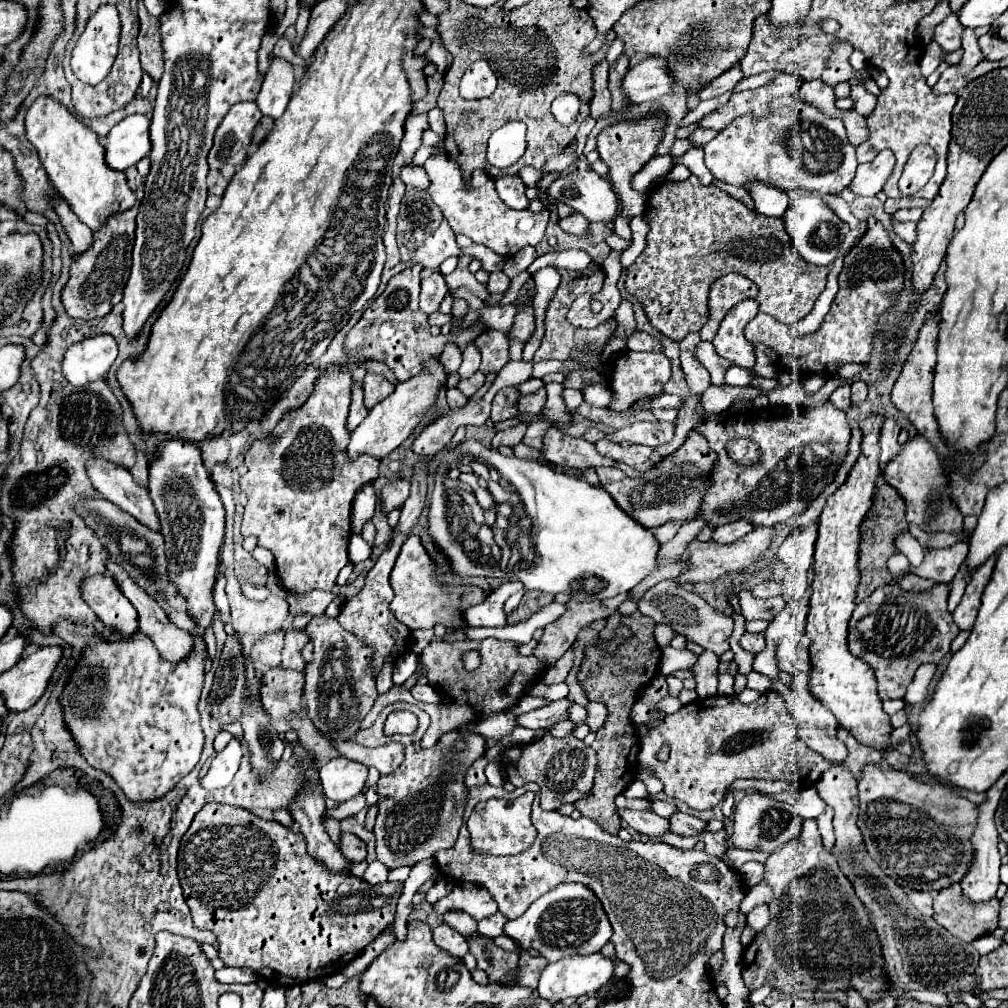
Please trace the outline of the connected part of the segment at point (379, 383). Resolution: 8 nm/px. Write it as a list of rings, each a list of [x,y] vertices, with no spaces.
[[[367,373],[365,381],[363,381],[363,391],[365,391],[365,407],[373,409],[377,403],[381,403],[389,393],[393,393],[395,385],[389,383],[385,377],[381,375],[371,375]]]

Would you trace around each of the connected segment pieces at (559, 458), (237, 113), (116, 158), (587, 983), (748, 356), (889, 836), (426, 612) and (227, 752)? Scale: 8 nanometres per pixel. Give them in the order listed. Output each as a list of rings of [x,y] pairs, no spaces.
[[[549,427],[543,437],[543,457],[559,467],[587,469],[587,467],[611,467],[613,459],[597,453],[595,445],[585,439],[575,439],[561,433],[557,427]]]
[[[253,101],[233,105],[233,109],[227,113],[225,121],[219,125],[215,133],[215,143],[213,149],[209,151],[211,169],[221,171],[225,163],[241,165],[245,161],[253,129],[259,123],[261,115],[263,113]]]
[[[133,113],[119,121],[105,137],[105,161],[115,171],[125,171],[137,165],[151,151],[149,139],[151,119],[143,113]]]
[[[601,951],[589,953],[589,955],[571,955],[561,961],[549,963],[545,967],[545,973],[541,973],[541,981],[539,981],[537,991],[547,1001],[563,1001],[565,997],[595,995],[613,977],[613,973],[615,973],[615,959],[605,957]]]
[[[755,299],[739,301],[721,321],[721,327],[713,339],[715,351],[737,367],[755,367],[755,347],[743,335],[745,325],[759,313],[759,303]]]
[[[865,767],[859,779],[859,807],[857,827],[863,833],[867,853],[899,887],[939,891],[961,881],[969,869],[971,831],[977,819],[975,803],[939,785],[919,783],[905,771]]]
[[[411,535],[397,557],[397,563],[391,571],[391,585],[395,591],[391,609],[395,617],[405,623],[409,629],[429,629],[437,623],[463,629],[467,625],[465,611],[477,603],[483,603],[487,599],[487,593],[477,585],[447,585],[439,579],[437,567],[431,561],[429,553],[425,551],[419,535]]]
[[[231,739],[227,743],[227,747],[221,753],[217,753],[217,757],[211,763],[209,773],[201,779],[201,783],[205,785],[205,789],[225,787],[231,781],[231,777],[237,773],[241,757],[243,757],[241,743],[237,739]]]

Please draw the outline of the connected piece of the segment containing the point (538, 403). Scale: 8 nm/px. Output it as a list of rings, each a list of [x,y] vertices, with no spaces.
[[[540,388],[532,394],[523,395],[519,399],[519,413],[521,415],[533,415],[541,412],[546,402],[545,388]]]

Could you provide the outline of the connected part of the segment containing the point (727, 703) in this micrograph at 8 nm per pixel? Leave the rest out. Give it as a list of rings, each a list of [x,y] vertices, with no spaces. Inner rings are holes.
[[[767,691],[763,693],[757,701],[753,701],[751,705],[743,705],[737,695],[731,697],[707,697],[707,699],[697,699],[689,705],[685,705],[683,709],[679,709],[679,713],[667,715],[665,723],[651,729],[649,735],[643,739],[641,743],[641,751],[639,751],[639,765],[643,767],[651,767],[657,777],[661,779],[661,783],[665,785],[665,795],[675,797],[685,801],[691,809],[711,809],[715,807],[723,795],[727,793],[727,787],[735,781],[735,779],[767,779],[767,781],[777,781],[783,779],[787,783],[795,783],[797,789],[807,789],[813,787],[815,781],[821,777],[821,773],[831,765],[821,753],[811,751],[799,737],[795,737],[795,729],[791,729],[791,721],[785,721],[785,701],[779,693],[775,691]],[[663,745],[669,745],[669,761],[659,761],[657,753]]]

